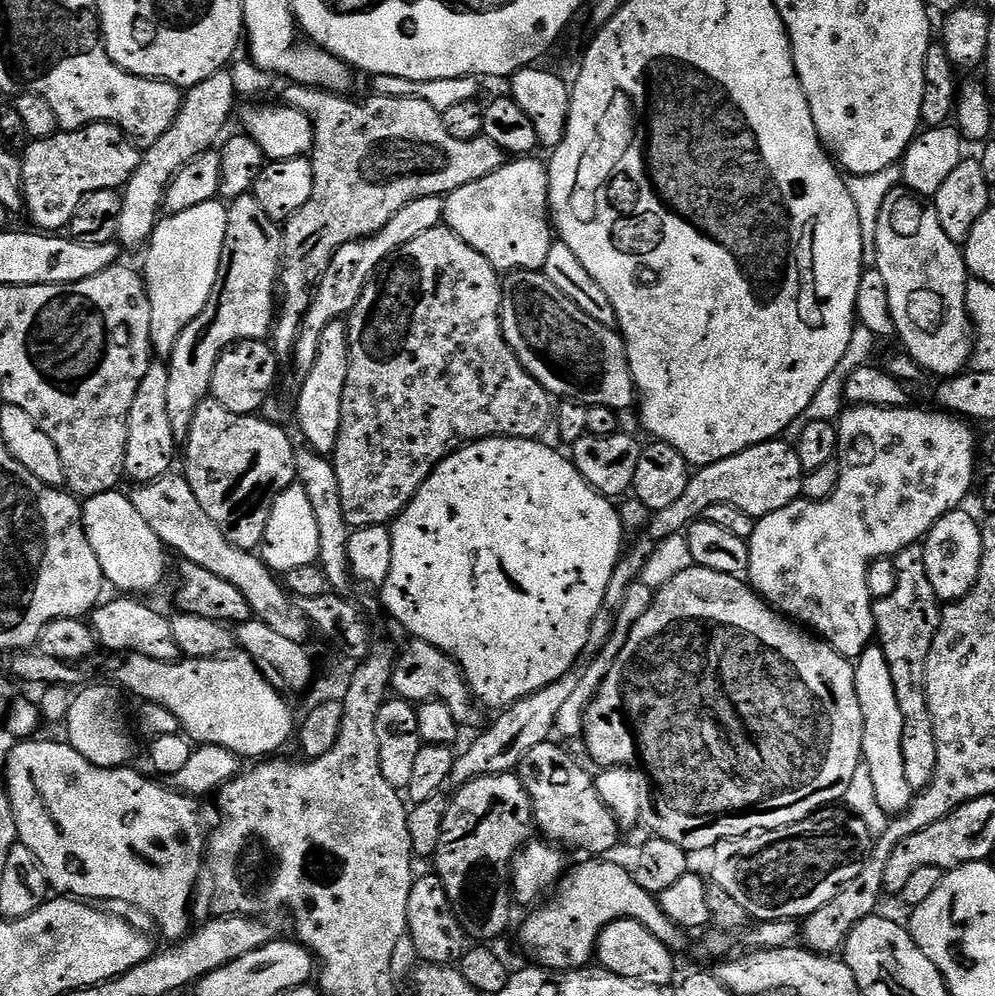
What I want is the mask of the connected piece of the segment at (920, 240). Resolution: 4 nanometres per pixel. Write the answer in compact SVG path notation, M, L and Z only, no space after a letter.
M903 186L890 190L879 214L874 266L886 281L890 314L894 314L903 351L936 378L965 371L976 347L968 314L968 284L958 263L958 246L942 230L935 203Z

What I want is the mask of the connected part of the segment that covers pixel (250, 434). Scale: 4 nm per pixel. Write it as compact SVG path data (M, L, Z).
M209 398L203 400L194 412L194 422L190 424L188 439L182 448L182 474L190 482L190 490L194 490L194 498L198 498L202 510L206 510L207 516L214 521L214 526L218 526L218 530L226 534L226 542L247 552L259 549L264 543L266 522L270 522L274 498L278 498L282 490L296 483L297 445L292 444L284 430L281 425L272 424L256 414L239 416L228 412L226 406Z

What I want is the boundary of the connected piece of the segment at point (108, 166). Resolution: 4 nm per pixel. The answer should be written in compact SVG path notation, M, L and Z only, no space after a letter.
M88 124L76 132L60 130L54 136L33 139L22 152L26 216L45 234L67 229L84 197L98 190L123 189L138 170L141 155L141 149L114 124Z

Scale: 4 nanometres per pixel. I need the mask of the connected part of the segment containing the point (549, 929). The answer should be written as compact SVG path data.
M612 858L588 859L592 860L578 865L573 872L571 869L559 881L554 892L556 897L549 904L541 903L539 907L532 910L537 910L537 912L530 913L525 918L524 925L520 928L520 940L528 947L529 954L536 959L533 961L539 967L549 970L575 970L589 967L593 963L596 954L596 943L602 934L602 930L606 926L610 926L610 922L615 920L633 920L642 926L646 926L646 930L650 930L650 934L654 934L654 938L658 938L664 945L673 950L679 950L683 946L684 936L686 936L685 929L681 928L679 924L675 924L668 917L662 910L659 899L653 893L642 890L642 886L638 886L635 875L629 869L627 872L622 865L608 860Z

